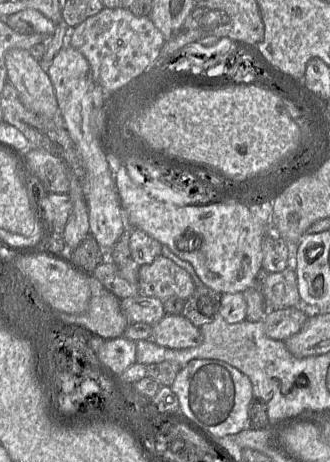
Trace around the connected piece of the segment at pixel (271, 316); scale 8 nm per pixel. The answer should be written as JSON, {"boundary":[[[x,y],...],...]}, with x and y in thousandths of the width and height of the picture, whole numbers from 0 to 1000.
{"boundary":[[[900,665],[812,671],[797,690],[803,723],[830,736],[864,738],[903,721],[933,684]]]}

